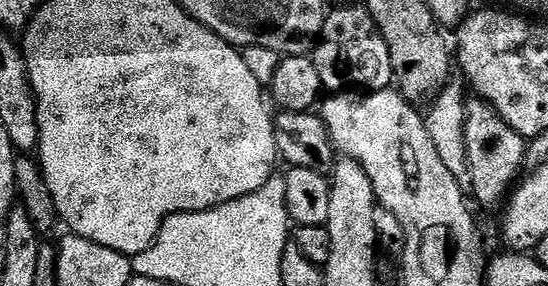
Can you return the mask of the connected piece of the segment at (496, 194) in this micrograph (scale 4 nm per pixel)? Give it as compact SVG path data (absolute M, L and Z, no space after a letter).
M470 98L466 101L464 142L466 143L466 161L470 166L468 184L474 187L479 202L498 204L501 202L502 196L509 197L512 186L517 185L523 175L522 168L527 167L528 140L518 134L512 126L508 126L507 122L504 122L490 102Z

